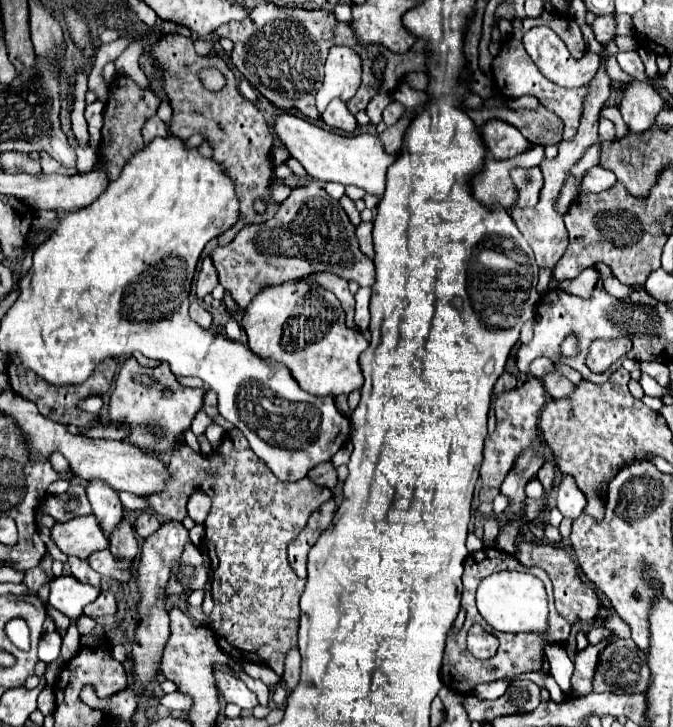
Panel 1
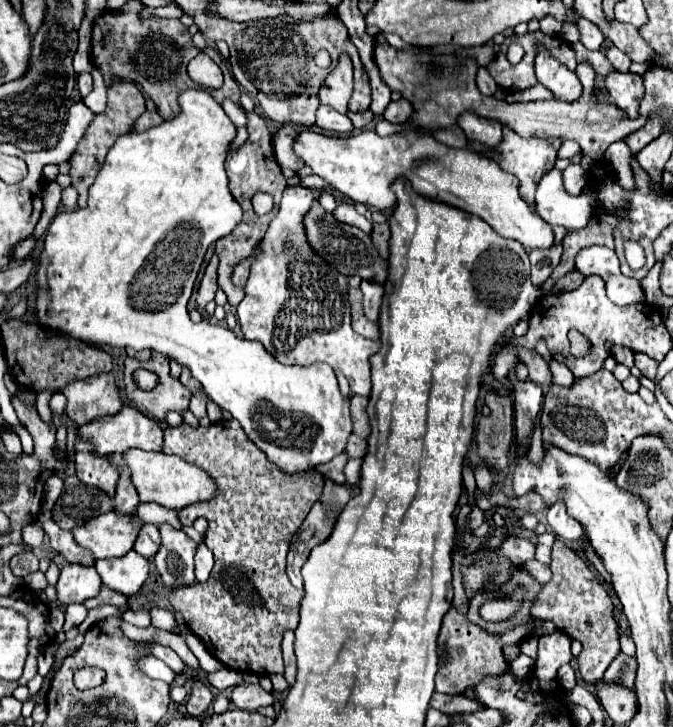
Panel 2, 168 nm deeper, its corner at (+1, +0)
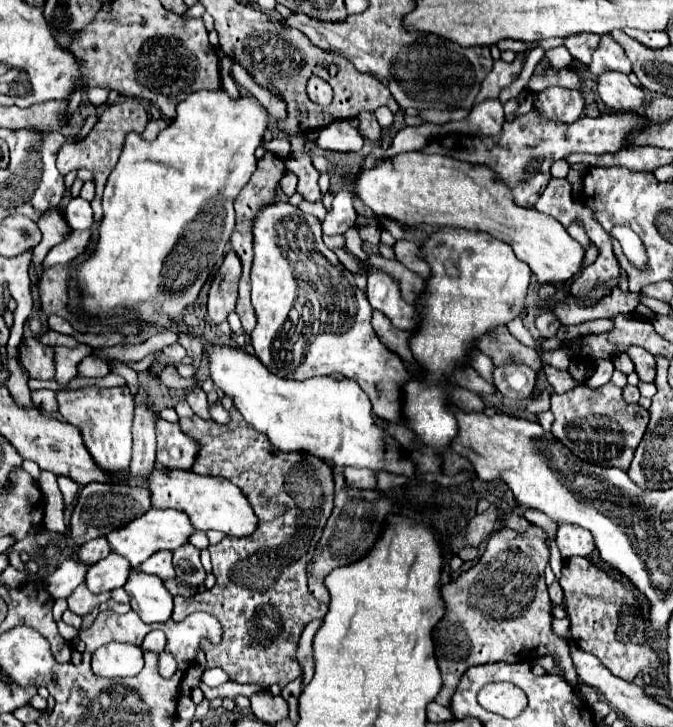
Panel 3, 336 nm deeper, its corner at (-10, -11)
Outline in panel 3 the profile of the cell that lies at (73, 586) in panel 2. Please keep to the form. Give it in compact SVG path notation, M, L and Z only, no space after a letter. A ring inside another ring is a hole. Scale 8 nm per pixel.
M111 553L109 557L101 559L93 567L87 569L85 585L91 593L99 595L103 591L113 591L117 587L123 587L127 579L127 571L131 571L131 565L121 555Z

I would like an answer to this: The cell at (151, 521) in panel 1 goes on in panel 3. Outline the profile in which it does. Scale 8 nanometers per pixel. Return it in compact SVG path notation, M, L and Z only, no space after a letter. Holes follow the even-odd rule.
M157 551L147 561L143 561L139 565L139 569L141 571L147 571L151 575L157 575L163 581L165 579L173 579L175 577L175 571L173 571L173 565L171 565L171 557L173 557L171 551Z

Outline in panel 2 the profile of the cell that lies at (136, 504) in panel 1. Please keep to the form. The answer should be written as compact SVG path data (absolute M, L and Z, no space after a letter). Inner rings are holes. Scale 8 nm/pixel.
M140 504L140 506L136 508L136 512L138 512L140 520L150 522L150 524L154 524L154 526L160 526L160 524L164 524L164 522L170 522L170 524L174 524L176 530L182 530L182 528L184 528L182 522L178 520L176 510L166 510L166 508L162 508L162 506L158 506L158 504Z

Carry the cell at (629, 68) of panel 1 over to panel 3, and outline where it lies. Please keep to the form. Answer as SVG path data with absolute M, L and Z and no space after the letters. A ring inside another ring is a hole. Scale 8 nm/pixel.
M601 35L601 43L593 55L593 61L589 63L589 69L591 69L593 79L599 73L619 71L619 73L631 75L631 71L633 71L623 47L619 47L619 43L615 43L609 35Z

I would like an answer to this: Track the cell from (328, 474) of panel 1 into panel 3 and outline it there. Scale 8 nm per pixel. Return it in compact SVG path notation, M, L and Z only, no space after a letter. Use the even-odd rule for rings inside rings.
M347 467L343 469L345 481L351 489L375 489L375 473L371 469L355 469L355 467Z

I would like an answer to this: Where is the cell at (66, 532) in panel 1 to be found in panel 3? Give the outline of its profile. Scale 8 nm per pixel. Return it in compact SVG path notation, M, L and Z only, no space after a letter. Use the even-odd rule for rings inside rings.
M149 509L147 515L141 515L141 517L133 519L131 523L127 523L125 527L111 531L107 535L107 541L109 541L109 547L113 553L123 555L131 563L131 567L139 567L155 551L161 551L161 549L173 551L175 547L181 547L189 539L191 533L193 533L193 527L191 527L187 515L183 515L179 511L171 511L171 509L163 509L163 511Z

